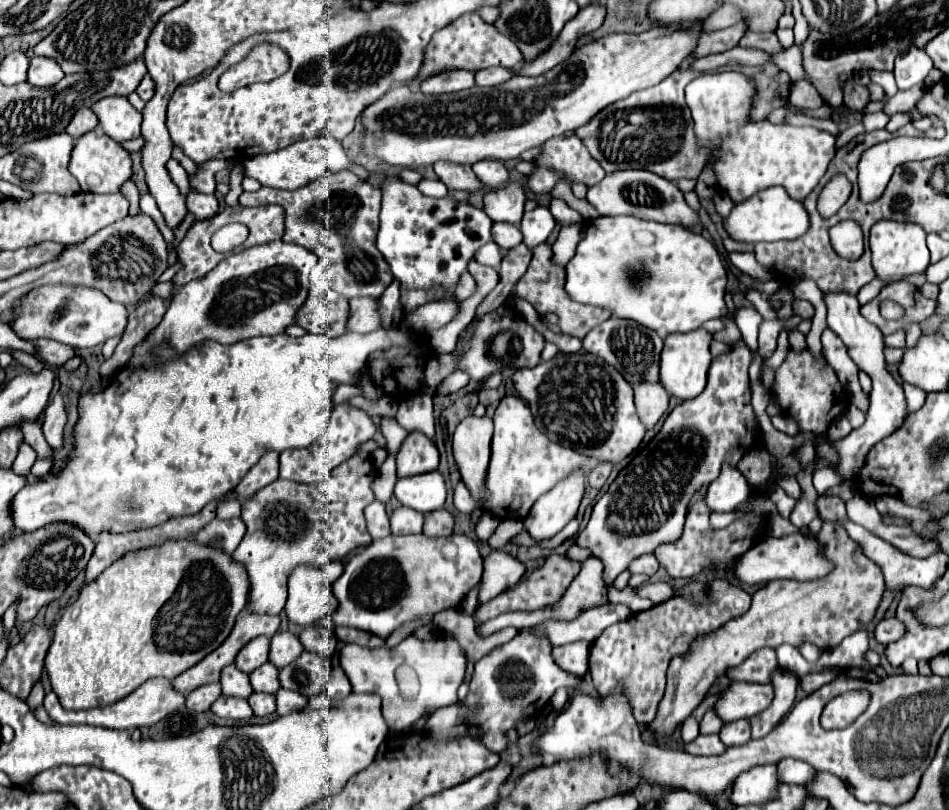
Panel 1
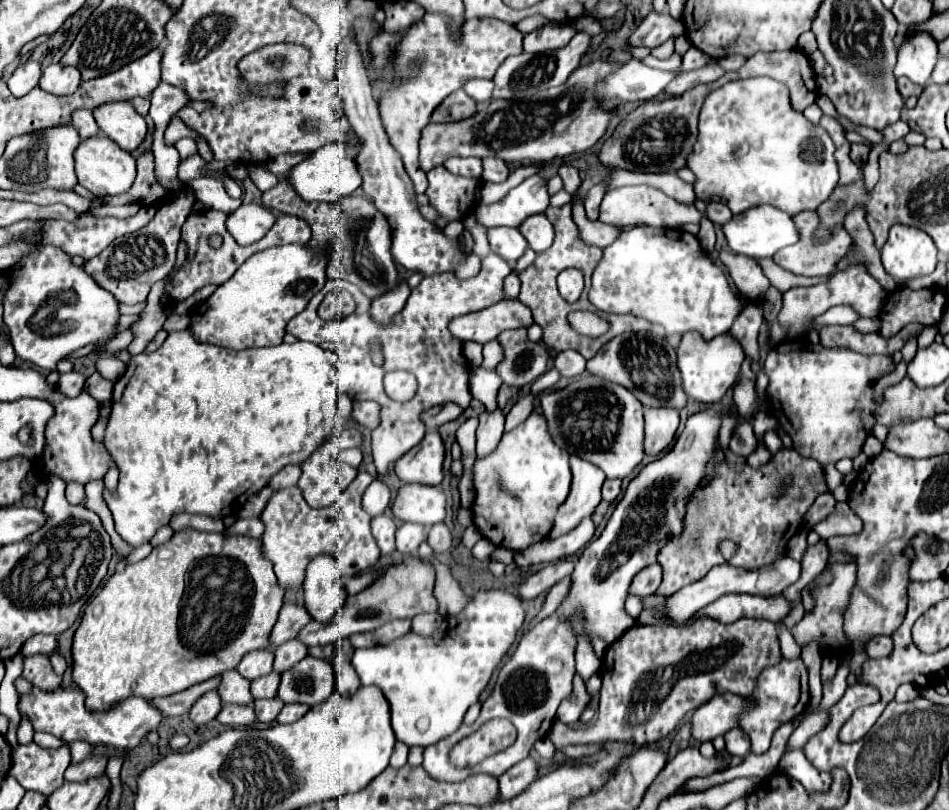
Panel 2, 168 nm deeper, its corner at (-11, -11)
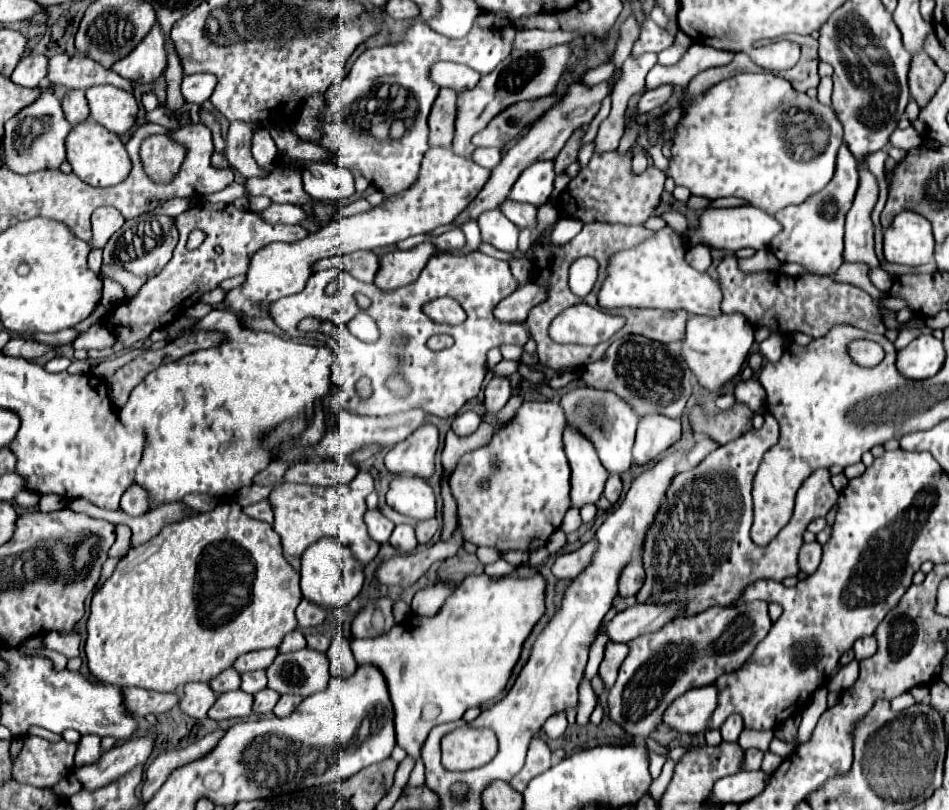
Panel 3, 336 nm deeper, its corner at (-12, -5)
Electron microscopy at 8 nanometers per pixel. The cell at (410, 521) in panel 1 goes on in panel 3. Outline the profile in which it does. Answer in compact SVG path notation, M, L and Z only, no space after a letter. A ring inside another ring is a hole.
M399 524L399 526L395 526L389 544L391 544L397 552L403 552L403 554L413 552L413 550L417 548L417 538L415 538L413 526L409 526L409 524Z

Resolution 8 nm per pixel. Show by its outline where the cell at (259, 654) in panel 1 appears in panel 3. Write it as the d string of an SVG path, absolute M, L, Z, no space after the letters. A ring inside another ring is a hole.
M267 648L267 650L255 650L255 652L247 652L243 656L237 658L237 662L233 664L233 668L243 674L243 672L253 672L253 670L261 670L267 666L271 666L271 662L277 658L279 650L277 648Z

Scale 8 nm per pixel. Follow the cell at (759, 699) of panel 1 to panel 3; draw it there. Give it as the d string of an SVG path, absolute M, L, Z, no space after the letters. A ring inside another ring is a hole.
M715 684L689 690L687 694L683 694L683 698L677 698L673 706L669 706L665 714L665 724L685 734L701 734L709 730L717 698L719 688Z

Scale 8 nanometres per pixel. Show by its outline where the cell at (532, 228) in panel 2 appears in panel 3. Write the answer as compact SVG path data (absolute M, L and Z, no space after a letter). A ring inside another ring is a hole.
M505 200L501 206L501 212L519 228L537 230L537 206L533 204L521 204Z

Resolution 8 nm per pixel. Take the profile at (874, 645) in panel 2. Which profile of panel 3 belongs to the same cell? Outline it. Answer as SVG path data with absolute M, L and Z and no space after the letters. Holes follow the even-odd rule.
M875 636L859 638L859 640L853 644L853 650L855 650L855 660L863 660L863 658L873 656L873 654L875 654L875 650L877 650Z

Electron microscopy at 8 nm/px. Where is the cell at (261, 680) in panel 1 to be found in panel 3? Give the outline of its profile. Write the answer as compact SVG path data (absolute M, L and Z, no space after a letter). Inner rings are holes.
M255 670L255 672L241 674L241 690L245 690L247 694L255 694L255 692L259 692L263 688L267 688L265 670Z

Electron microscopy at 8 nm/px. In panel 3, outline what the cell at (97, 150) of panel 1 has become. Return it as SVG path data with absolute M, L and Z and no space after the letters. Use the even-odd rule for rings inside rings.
M89 120L77 124L67 136L67 160L73 172L91 186L113 186L115 182L123 182L127 172L131 172L131 158L121 138L97 122L89 124Z

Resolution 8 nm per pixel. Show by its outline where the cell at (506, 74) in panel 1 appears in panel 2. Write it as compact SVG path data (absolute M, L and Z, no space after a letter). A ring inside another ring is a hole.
M472 78L472 80L466 80L462 88L464 88L464 92L466 92L470 98L474 98L476 102L486 102L486 100L490 100L490 96L492 96L494 82L492 82L492 80Z

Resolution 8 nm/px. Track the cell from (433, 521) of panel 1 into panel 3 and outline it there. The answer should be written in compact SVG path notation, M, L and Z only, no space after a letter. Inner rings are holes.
M437 518L419 522L417 528L415 528L415 532L417 532L417 540L419 540L419 544L427 544L427 542L431 542L433 536L439 532L439 522L437 522Z

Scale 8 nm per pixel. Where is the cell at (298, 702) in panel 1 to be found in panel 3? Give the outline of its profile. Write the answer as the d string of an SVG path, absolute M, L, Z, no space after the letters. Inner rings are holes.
M283 694L283 696L281 696L281 700L277 702L275 710L273 710L273 712L275 712L275 716L279 716L279 718L281 718L281 716L289 716L289 714L291 714L299 704L301 704L301 700L303 700L303 698L299 698L299 696Z

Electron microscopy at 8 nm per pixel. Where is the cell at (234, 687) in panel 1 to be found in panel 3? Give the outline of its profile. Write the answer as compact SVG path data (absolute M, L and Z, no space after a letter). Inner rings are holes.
M229 668L225 672L221 672L219 676L215 676L211 682L209 682L211 690L217 692L217 694L223 694L223 692L231 692L231 690L239 690L241 686L241 676L235 668Z

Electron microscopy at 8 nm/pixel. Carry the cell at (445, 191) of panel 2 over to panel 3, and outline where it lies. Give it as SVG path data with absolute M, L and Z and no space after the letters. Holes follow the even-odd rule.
M429 148L421 164L419 180L409 190L389 198L369 212L339 218L299 242L273 242L271 246L257 250L251 258L251 266L247 268L245 282L229 290L223 304L239 318L241 324L245 318L271 318L271 304L283 296L299 294L299 290L307 284L307 278L313 274L311 266L317 260L355 250L375 250L421 232L433 232L437 226L453 222L469 206L469 202L485 186L489 174L491 172L487 168L473 160L455 156L451 148Z

